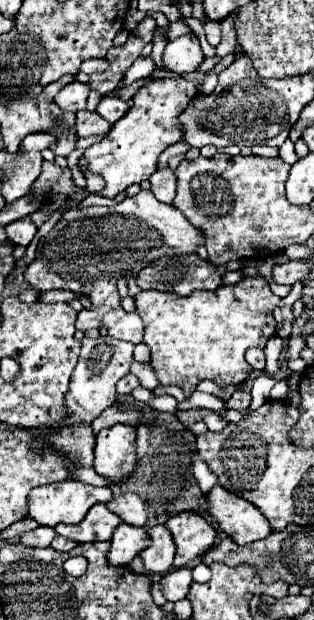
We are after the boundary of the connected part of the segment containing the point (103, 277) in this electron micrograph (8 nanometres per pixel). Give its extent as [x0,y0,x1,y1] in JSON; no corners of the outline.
[24,191,204,345]

